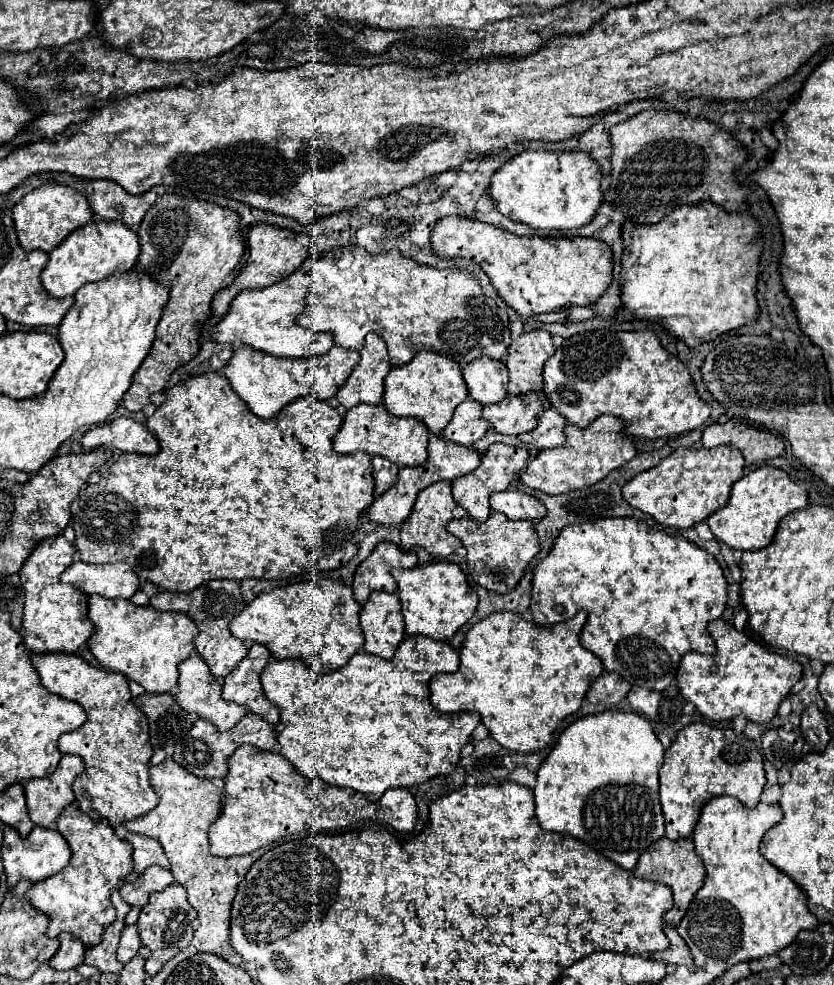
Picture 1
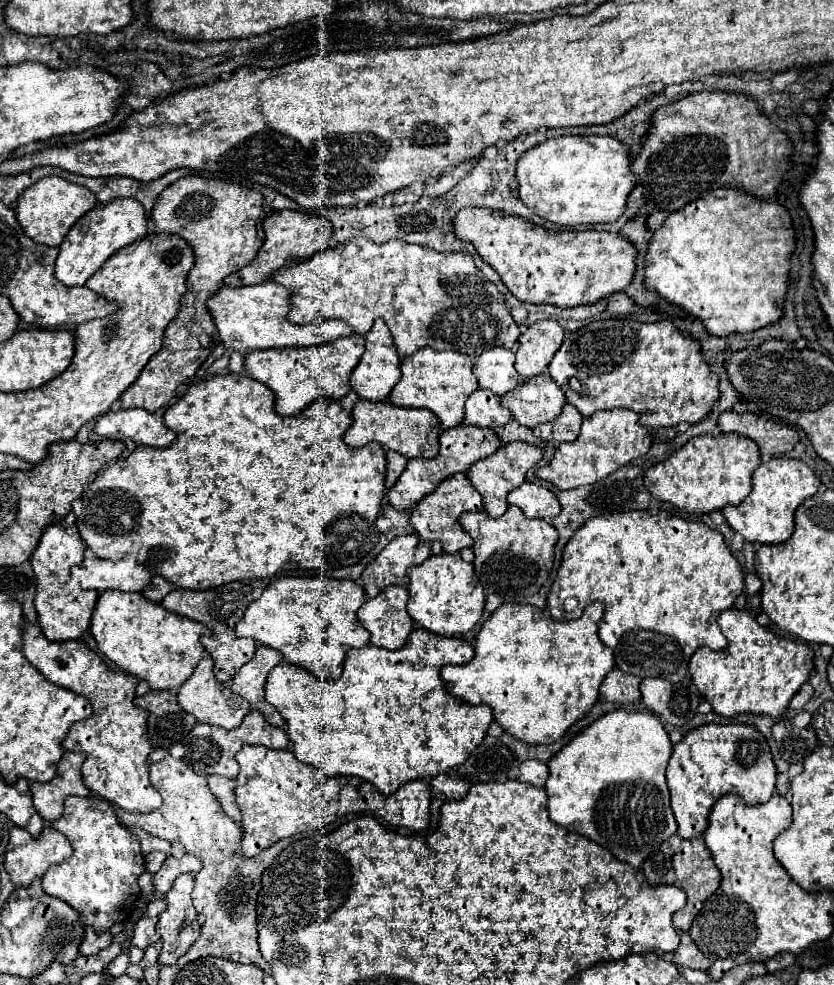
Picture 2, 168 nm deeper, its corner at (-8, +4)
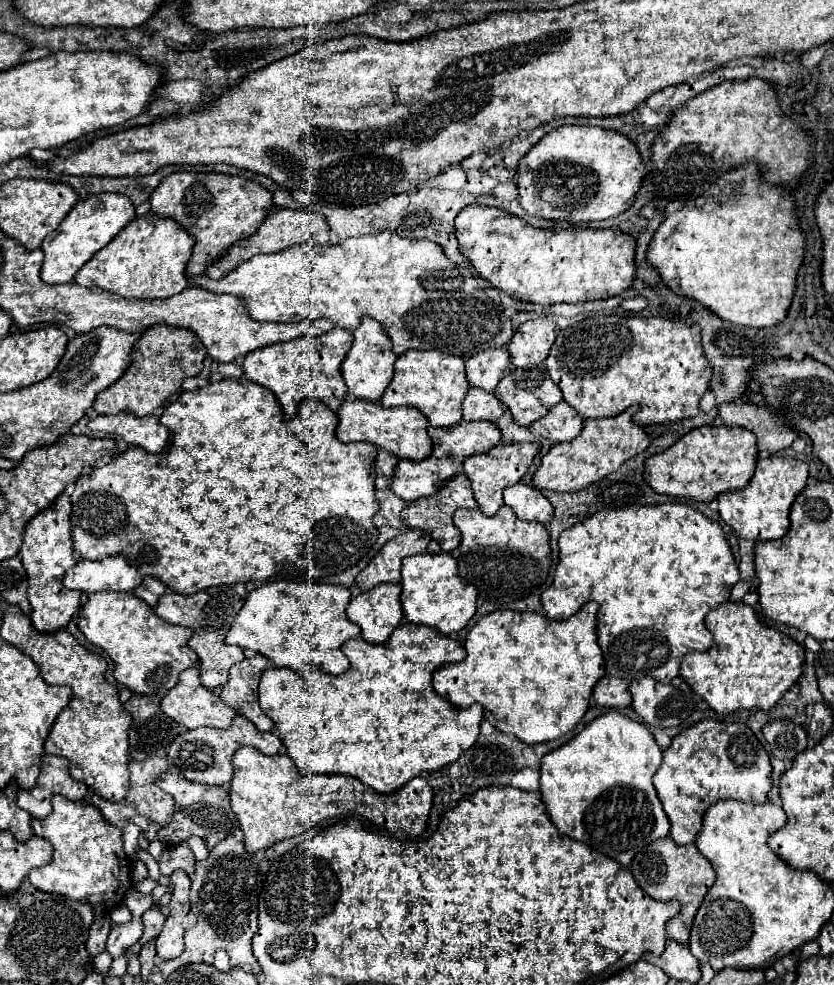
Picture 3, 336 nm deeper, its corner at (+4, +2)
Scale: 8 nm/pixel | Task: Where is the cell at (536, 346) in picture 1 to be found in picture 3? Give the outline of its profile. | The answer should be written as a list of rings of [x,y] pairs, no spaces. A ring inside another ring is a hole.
[[[535,318],[519,326],[509,342],[509,354],[513,366],[539,364],[549,356],[549,350],[557,338],[553,318]]]

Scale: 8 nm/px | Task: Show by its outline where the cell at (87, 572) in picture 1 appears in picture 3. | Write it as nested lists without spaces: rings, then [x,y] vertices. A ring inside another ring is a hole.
[[[105,558],[105,560],[79,560],[67,570],[63,584],[69,590],[79,590],[85,594],[103,590],[123,590],[129,592],[143,582],[135,566],[127,564],[125,558]]]

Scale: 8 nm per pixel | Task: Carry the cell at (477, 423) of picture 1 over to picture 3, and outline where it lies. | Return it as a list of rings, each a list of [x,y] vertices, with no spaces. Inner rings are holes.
[[[469,388],[463,400],[463,420],[489,420],[495,422],[505,412],[503,404],[493,392]]]

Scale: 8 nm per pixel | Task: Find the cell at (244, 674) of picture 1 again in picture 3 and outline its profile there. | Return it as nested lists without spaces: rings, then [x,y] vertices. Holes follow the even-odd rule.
[[[255,654],[251,658],[245,658],[243,662],[231,666],[229,682],[221,690],[221,700],[235,708],[237,714],[247,716],[261,732],[269,732],[273,728],[271,718],[263,714],[257,702],[257,684],[267,668],[267,658]]]

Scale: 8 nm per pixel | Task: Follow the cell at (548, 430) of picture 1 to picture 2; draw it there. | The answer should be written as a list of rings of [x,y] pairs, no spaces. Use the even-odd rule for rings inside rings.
[[[565,404],[559,418],[551,422],[551,440],[557,444],[575,440],[579,436],[581,422],[583,422],[583,416],[579,414],[579,410],[575,410],[571,404]]]

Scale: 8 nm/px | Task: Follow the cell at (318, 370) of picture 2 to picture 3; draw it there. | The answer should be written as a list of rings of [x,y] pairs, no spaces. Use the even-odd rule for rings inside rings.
[[[333,328],[331,332],[317,338],[295,338],[291,342],[279,342],[249,352],[243,362],[243,372],[251,382],[269,388],[277,396],[283,416],[289,420],[295,416],[297,406],[305,398],[327,400],[345,396],[347,386],[341,376],[341,362],[345,360],[345,354],[349,352],[351,344],[353,334],[349,330]]]

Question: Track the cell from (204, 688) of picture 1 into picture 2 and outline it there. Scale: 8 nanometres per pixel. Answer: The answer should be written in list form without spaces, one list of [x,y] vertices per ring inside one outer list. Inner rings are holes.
[[[205,656],[205,658],[197,664],[193,676],[179,688],[177,700],[181,702],[181,708],[187,710],[189,714],[193,714],[199,722],[217,724],[217,726],[227,728],[227,730],[237,728],[237,726],[241,724],[241,720],[243,720],[243,718],[249,714],[249,710],[251,710],[251,704],[249,704],[247,700],[243,700],[241,696],[233,694],[225,684],[221,684],[221,682],[215,680],[213,660],[211,660],[209,656]]]

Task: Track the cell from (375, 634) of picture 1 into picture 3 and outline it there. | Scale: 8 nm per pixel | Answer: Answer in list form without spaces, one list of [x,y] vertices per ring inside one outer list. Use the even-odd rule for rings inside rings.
[[[377,584],[369,592],[351,598],[347,616],[351,622],[361,626],[365,640],[381,644],[401,624],[403,610],[399,594],[401,584]]]

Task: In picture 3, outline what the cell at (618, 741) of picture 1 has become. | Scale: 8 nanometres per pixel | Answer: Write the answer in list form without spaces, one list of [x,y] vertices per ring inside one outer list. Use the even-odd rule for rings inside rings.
[[[607,712],[595,718],[573,740],[543,756],[541,762],[541,798],[553,824],[561,834],[579,840],[593,850],[627,866],[633,856],[647,844],[669,836],[669,820],[653,788],[653,774],[661,764],[661,748],[649,728],[619,712]]]

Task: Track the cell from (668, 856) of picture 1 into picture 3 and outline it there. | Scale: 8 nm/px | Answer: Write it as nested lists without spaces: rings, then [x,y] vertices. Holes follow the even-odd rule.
[[[663,838],[663,840],[655,840],[653,844],[649,844],[643,852],[639,852],[633,858],[631,872],[637,880],[637,884],[651,898],[661,900],[661,902],[677,900],[679,904],[683,904],[683,910],[673,920],[667,922],[667,934],[671,940],[675,940],[679,944],[689,944],[689,932],[691,932],[693,918],[695,918],[705,894],[709,892],[709,888],[715,882],[715,870],[711,868],[709,860],[703,858],[703,854],[695,848],[695,844],[677,846],[671,838]]]

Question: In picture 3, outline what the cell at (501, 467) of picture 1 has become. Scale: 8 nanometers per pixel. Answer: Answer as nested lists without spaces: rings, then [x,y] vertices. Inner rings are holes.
[[[513,442],[513,444],[497,444],[495,448],[491,448],[489,452],[483,454],[475,454],[471,458],[465,460],[463,468],[465,474],[471,480],[473,492],[475,492],[475,500],[479,504],[479,508],[483,510],[483,514],[487,516],[495,516],[495,512],[503,506],[503,490],[507,486],[517,484],[523,474],[529,470],[535,454],[539,452],[539,442]]]

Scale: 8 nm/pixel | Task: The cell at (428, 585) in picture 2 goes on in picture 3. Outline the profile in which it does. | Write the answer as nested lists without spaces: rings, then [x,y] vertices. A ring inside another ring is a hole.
[[[449,552],[439,554],[415,554],[407,556],[403,560],[401,568],[401,604],[403,604],[403,616],[407,622],[423,624],[439,630],[441,634],[453,634],[467,626],[467,622],[475,614],[475,602],[477,602],[477,588],[471,584],[465,584],[459,578],[457,562]]]

